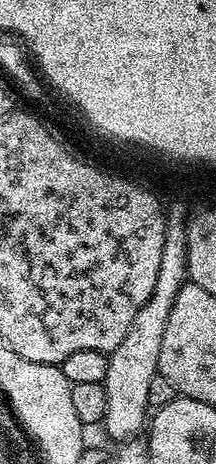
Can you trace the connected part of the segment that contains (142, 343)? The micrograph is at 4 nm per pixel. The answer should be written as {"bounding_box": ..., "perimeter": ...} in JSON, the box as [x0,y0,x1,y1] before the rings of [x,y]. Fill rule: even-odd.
{"bounding_box":[104,223,187,442],"perimeter":[[[167,223],[166,237],[164,238],[164,254],[160,254],[160,274],[156,278],[156,290],[152,290],[152,298],[140,308],[140,314],[132,320],[132,326],[128,326],[128,334],[124,334],[124,342],[116,346],[116,350],[108,353],[108,374],[106,375],[106,393],[108,394],[108,410],[104,421],[104,429],[117,442],[133,440],[139,435],[138,432],[147,427],[148,413],[151,411],[148,406],[148,389],[152,378],[158,375],[158,363],[160,362],[160,345],[164,342],[164,330],[168,326],[168,314],[172,311],[172,302],[176,294],[181,290],[183,284],[187,283],[186,274],[186,229],[180,223]]]}

